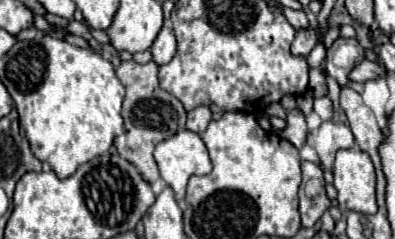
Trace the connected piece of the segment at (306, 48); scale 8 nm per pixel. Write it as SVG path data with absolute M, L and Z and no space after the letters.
M307 27L307 29L297 29L297 35L293 39L293 45L291 45L291 53L293 55L303 55L307 57L309 51L315 47L317 43L317 33L313 27Z

